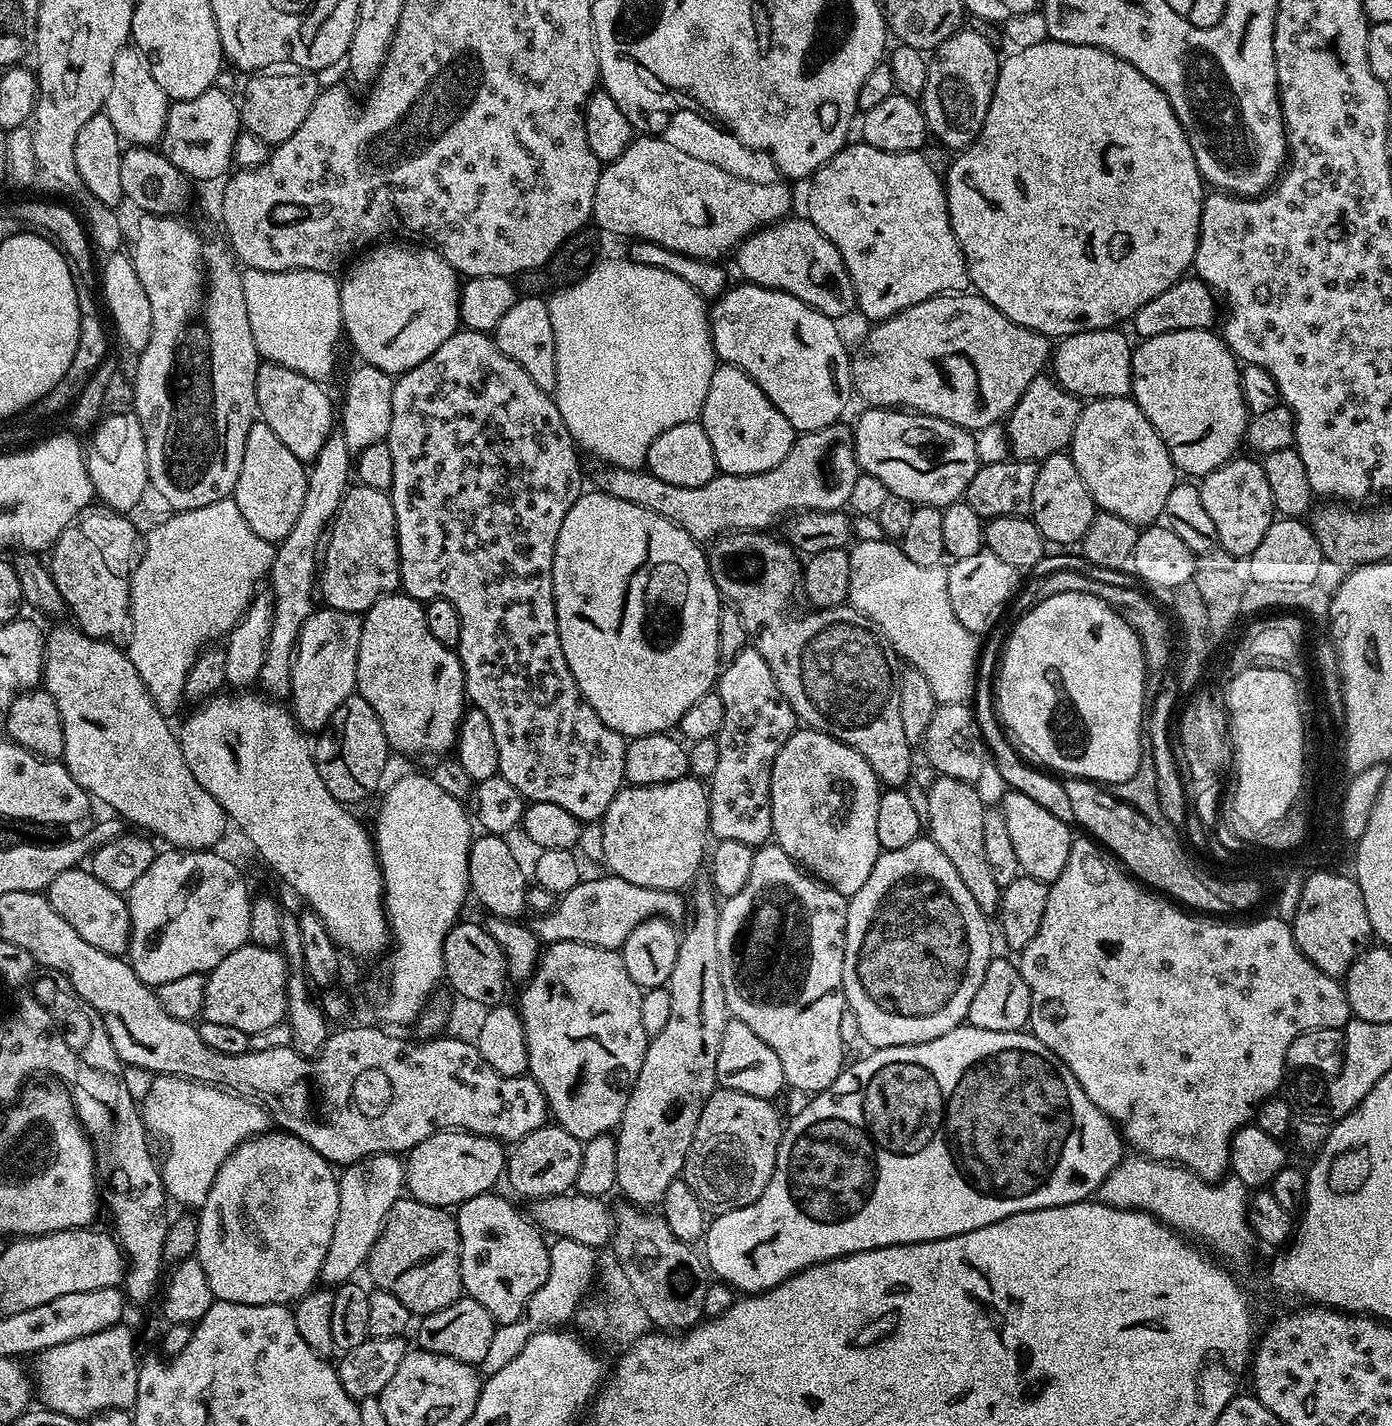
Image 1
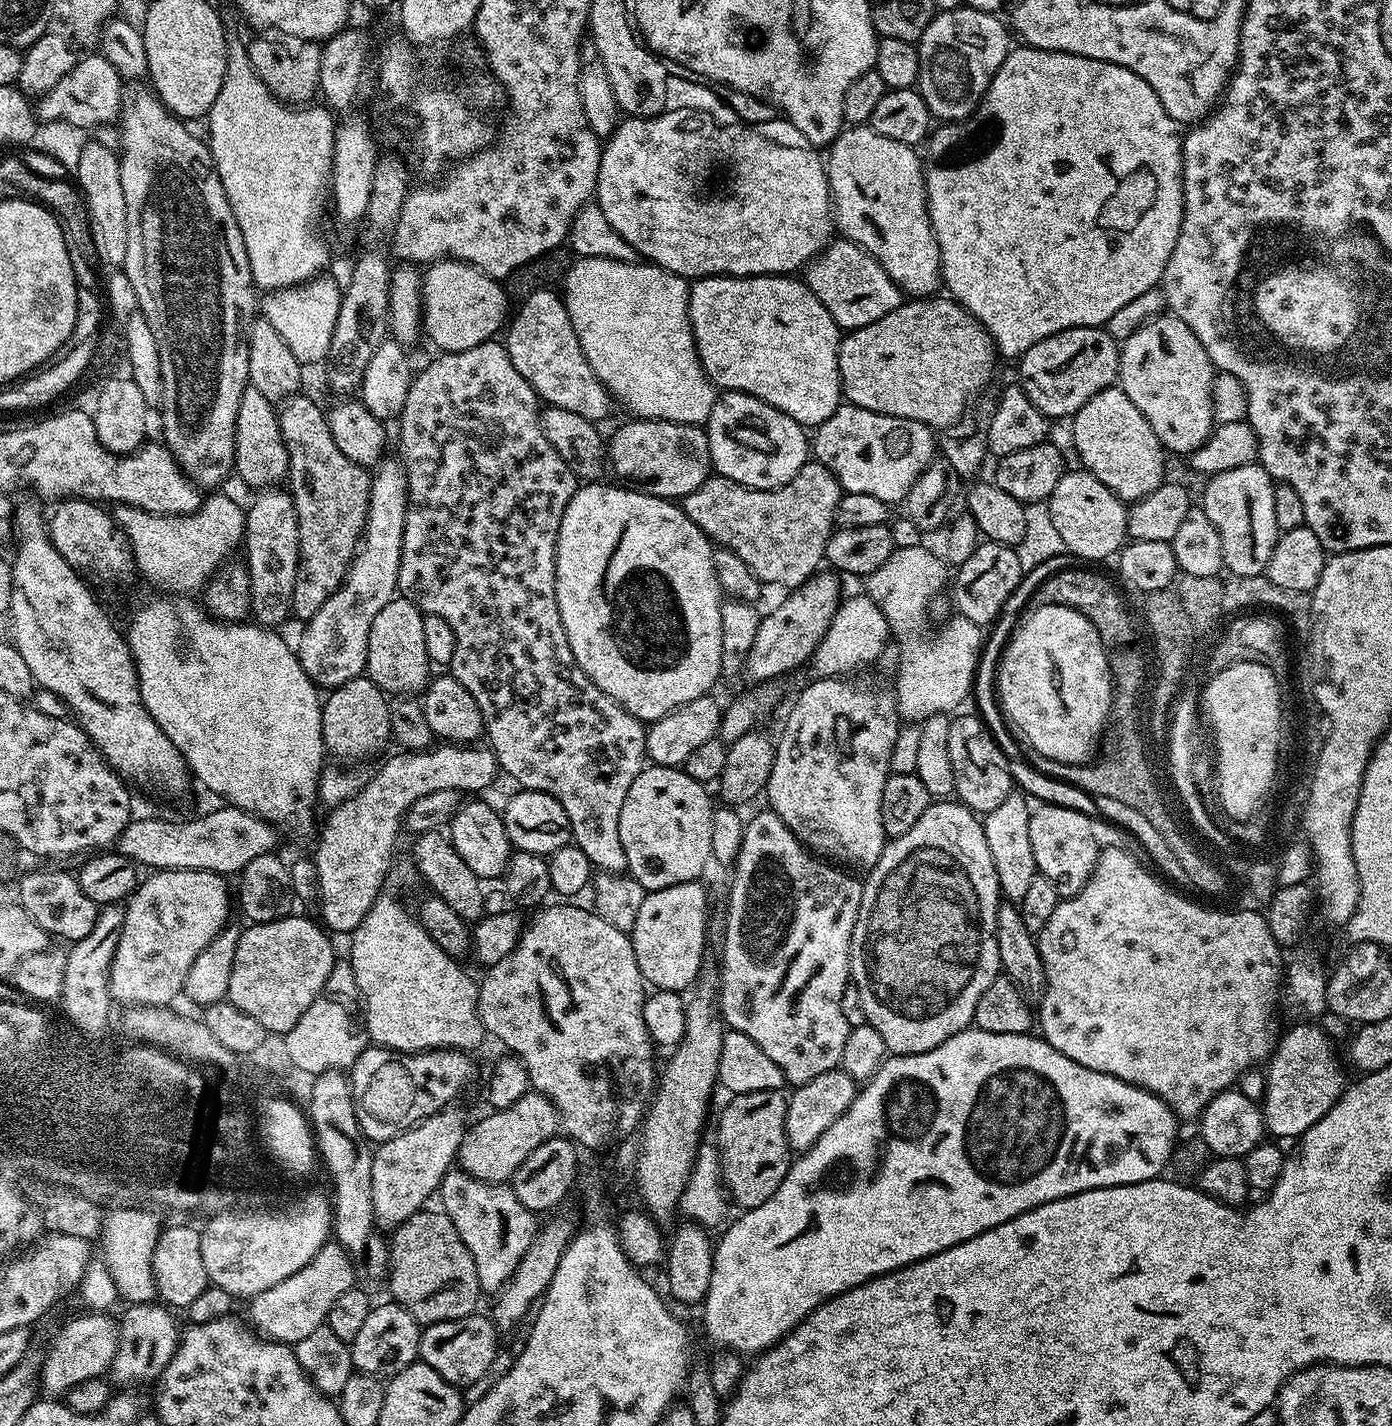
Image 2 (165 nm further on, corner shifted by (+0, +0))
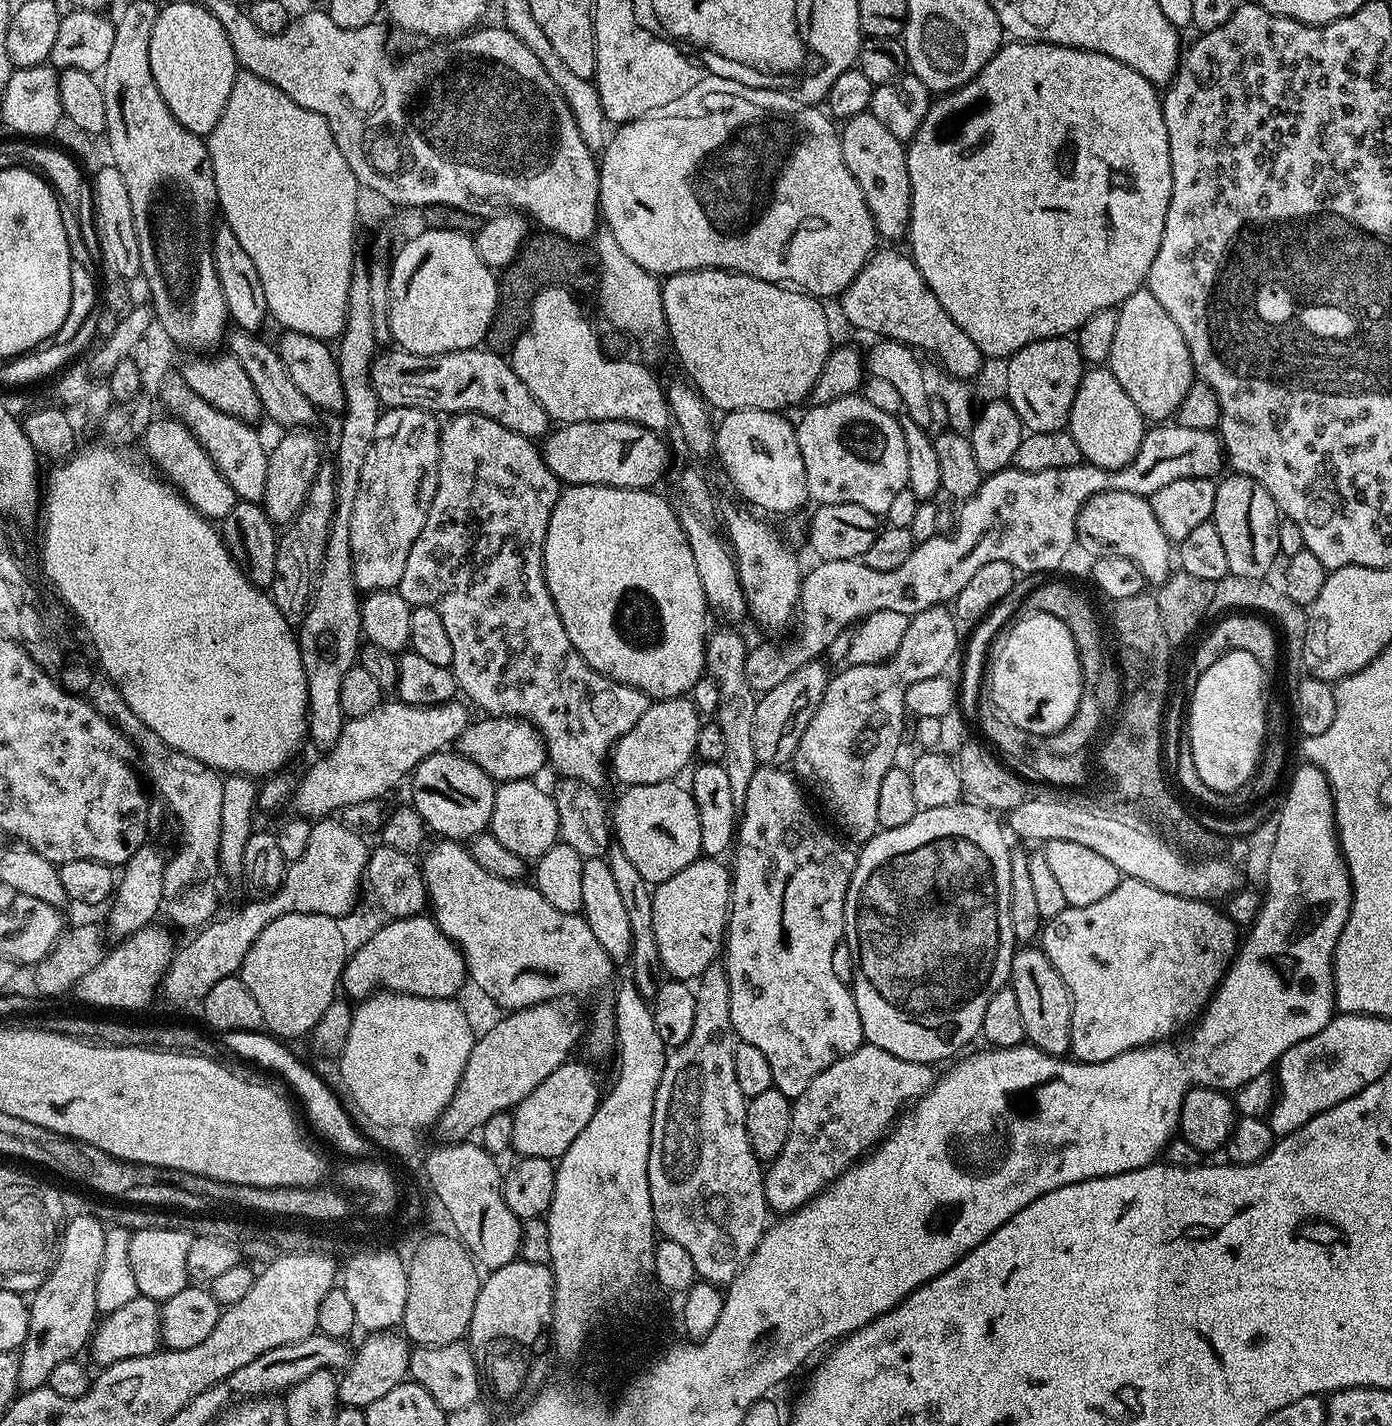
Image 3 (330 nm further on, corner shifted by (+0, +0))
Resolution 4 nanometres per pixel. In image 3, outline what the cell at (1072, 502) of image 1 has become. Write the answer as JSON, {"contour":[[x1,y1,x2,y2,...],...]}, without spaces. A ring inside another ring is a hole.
{"contour":[[1099,492,1098,494,1091,496,1090,499,1082,506,1082,510,1076,519,1076,544,1082,551,1089,552,1089,557,1092,558,1098,556,1125,556,1126,558,1130,558,1142,570,1145,581,1147,581,1149,585,1153,584,1153,586,1159,586,1167,580,1174,568,1174,544,1173,541,1168,539,1168,535,1164,533,1162,526,1158,526,1158,518,1154,518,1154,510,1152,509,1151,499,1136,496,1133,492]]}

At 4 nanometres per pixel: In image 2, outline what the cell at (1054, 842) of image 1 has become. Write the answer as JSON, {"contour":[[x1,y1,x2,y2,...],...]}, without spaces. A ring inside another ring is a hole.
{"contour":[[1040,804,1030,818,1030,846,1034,850,1036,871,1054,882,1054,890,1062,898,1078,894,1082,886,1086,886,1096,858,1100,855,1101,841,1096,841,1096,828,1093,817,1078,814,1078,810,1070,810,1053,804]]}

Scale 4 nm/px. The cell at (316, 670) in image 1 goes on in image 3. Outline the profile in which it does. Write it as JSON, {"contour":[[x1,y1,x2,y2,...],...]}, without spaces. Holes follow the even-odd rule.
{"contour":[[390,408,381,411,378,418,378,430,374,430,374,442,370,442,370,454,366,454,366,463,362,466,362,482,358,490,358,498,354,498,354,514,350,518,350,550,354,558,354,582,361,593,367,594,377,590,392,590,399,585,402,570,406,570,406,558,410,558,410,546,422,534,422,526,426,526,426,514,430,510,430,502,434,502,434,490,438,486,438,470,440,469,440,429,441,421,433,413,424,412,420,408]]}

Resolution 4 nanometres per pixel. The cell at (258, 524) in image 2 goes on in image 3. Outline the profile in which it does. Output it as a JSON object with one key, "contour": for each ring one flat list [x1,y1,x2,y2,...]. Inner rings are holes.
{"contour":[[288,430,283,433,284,437,281,438,280,441,277,442,276,445,271,445,269,454,268,454,268,465,266,466,266,494,264,495,264,499,262,501,264,509,266,510,266,514,272,519,273,524,277,526,288,526,291,525,292,521,296,519,296,516,300,512,301,506,304,504,305,498,308,496,308,491,310,490,310,486,314,482,314,478,316,477,316,472,320,469,322,463,322,457,320,457,320,440,318,437,312,433,312,430]]}

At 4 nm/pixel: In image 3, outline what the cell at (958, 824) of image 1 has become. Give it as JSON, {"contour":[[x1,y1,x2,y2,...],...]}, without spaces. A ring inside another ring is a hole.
{"contour":[[1020,946,1012,953,1012,974,1010,986,1018,997,1018,1006,1022,1013,1022,1026,1027,1043,1033,1044,1051,1056,1069,1055,1070,1018,1072,1017,1072,999,1068,993,1066,982,1062,982,1062,974,1054,970,1050,958,1043,947]]}

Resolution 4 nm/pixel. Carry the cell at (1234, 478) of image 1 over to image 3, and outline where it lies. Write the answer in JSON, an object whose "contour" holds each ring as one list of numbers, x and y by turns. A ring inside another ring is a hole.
{"contour":[[1228,474,1224,481,1217,483,1211,521,1218,526,1231,575,1255,580,1269,575,1272,563,1280,556,1278,526,1281,519,1274,498,1270,498,1266,486,1254,482,1254,478]]}

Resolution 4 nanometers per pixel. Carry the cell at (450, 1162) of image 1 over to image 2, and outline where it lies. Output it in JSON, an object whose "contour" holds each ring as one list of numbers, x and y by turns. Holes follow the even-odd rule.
{"contour":[[529,1090,525,1096,518,1098,518,1102,514,1102,514,1106,498,1108,487,1114,489,1116,482,1117,473,1128,471,1125,465,1131,464,1138,460,1143,458,1164,468,1175,475,1177,476,1180,485,1180,488,1184,504,1184,511,1181,518,1166,522,1166,522,1162,526,1162,526,1158,530,1158,530,1154,534,1150,538,1150,538,1146,542,1142,553,1139,558,1132,555,1106,541,1092,535,1090]]}

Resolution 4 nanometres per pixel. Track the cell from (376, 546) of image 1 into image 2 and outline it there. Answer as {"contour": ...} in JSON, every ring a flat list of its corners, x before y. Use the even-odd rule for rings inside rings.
{"contour":[[304,395,289,396,278,408,282,442,288,451,286,484,298,514,300,568,294,582,292,616,300,622,307,622,340,589,364,533,372,485,369,469,350,462,338,450,325,409]]}

